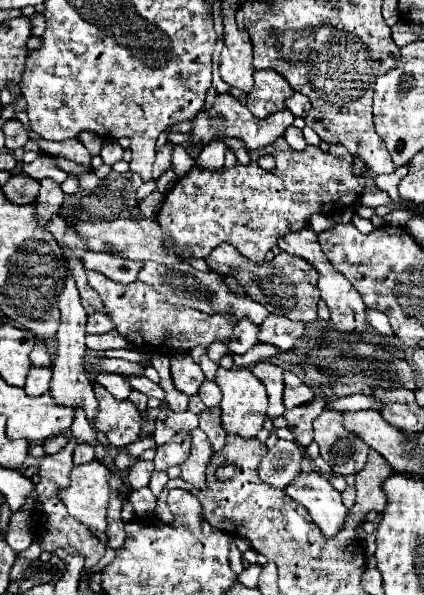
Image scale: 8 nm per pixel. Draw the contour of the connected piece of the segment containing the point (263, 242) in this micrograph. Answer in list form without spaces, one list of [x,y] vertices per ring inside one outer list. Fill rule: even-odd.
[[[279,138],[267,148],[249,152],[249,156],[251,162],[247,166],[223,166],[215,172],[195,164],[177,180],[157,214],[163,232],[175,240],[167,244],[169,248],[179,254],[189,250],[193,256],[207,258],[215,246],[227,242],[245,258],[261,264],[265,254],[277,244],[279,234],[305,228],[315,212],[333,214],[351,208],[361,198],[365,186],[365,178],[353,174],[353,158],[341,144],[329,146],[329,152],[315,146],[297,152],[285,138]],[[267,152],[277,158],[273,170],[261,170],[257,166],[257,158]]]

